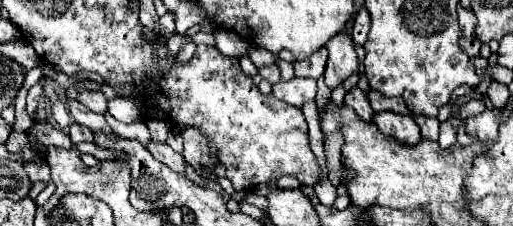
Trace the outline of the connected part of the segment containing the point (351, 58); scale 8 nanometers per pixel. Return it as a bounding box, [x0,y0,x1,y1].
[325,29,357,89]

